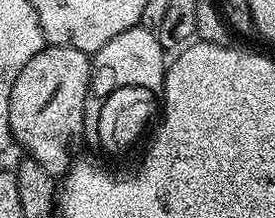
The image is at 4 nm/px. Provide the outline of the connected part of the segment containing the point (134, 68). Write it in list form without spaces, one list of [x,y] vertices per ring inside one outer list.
[[[135,25],[131,29],[121,31],[121,35],[113,35],[105,47],[101,47],[91,57],[91,78],[87,88],[87,98],[83,108],[82,140],[99,140],[99,112],[103,101],[117,87],[145,87],[152,91],[162,90],[163,78],[167,76],[168,62],[163,61],[165,47],[159,41],[159,34],[153,29],[143,29]]]

